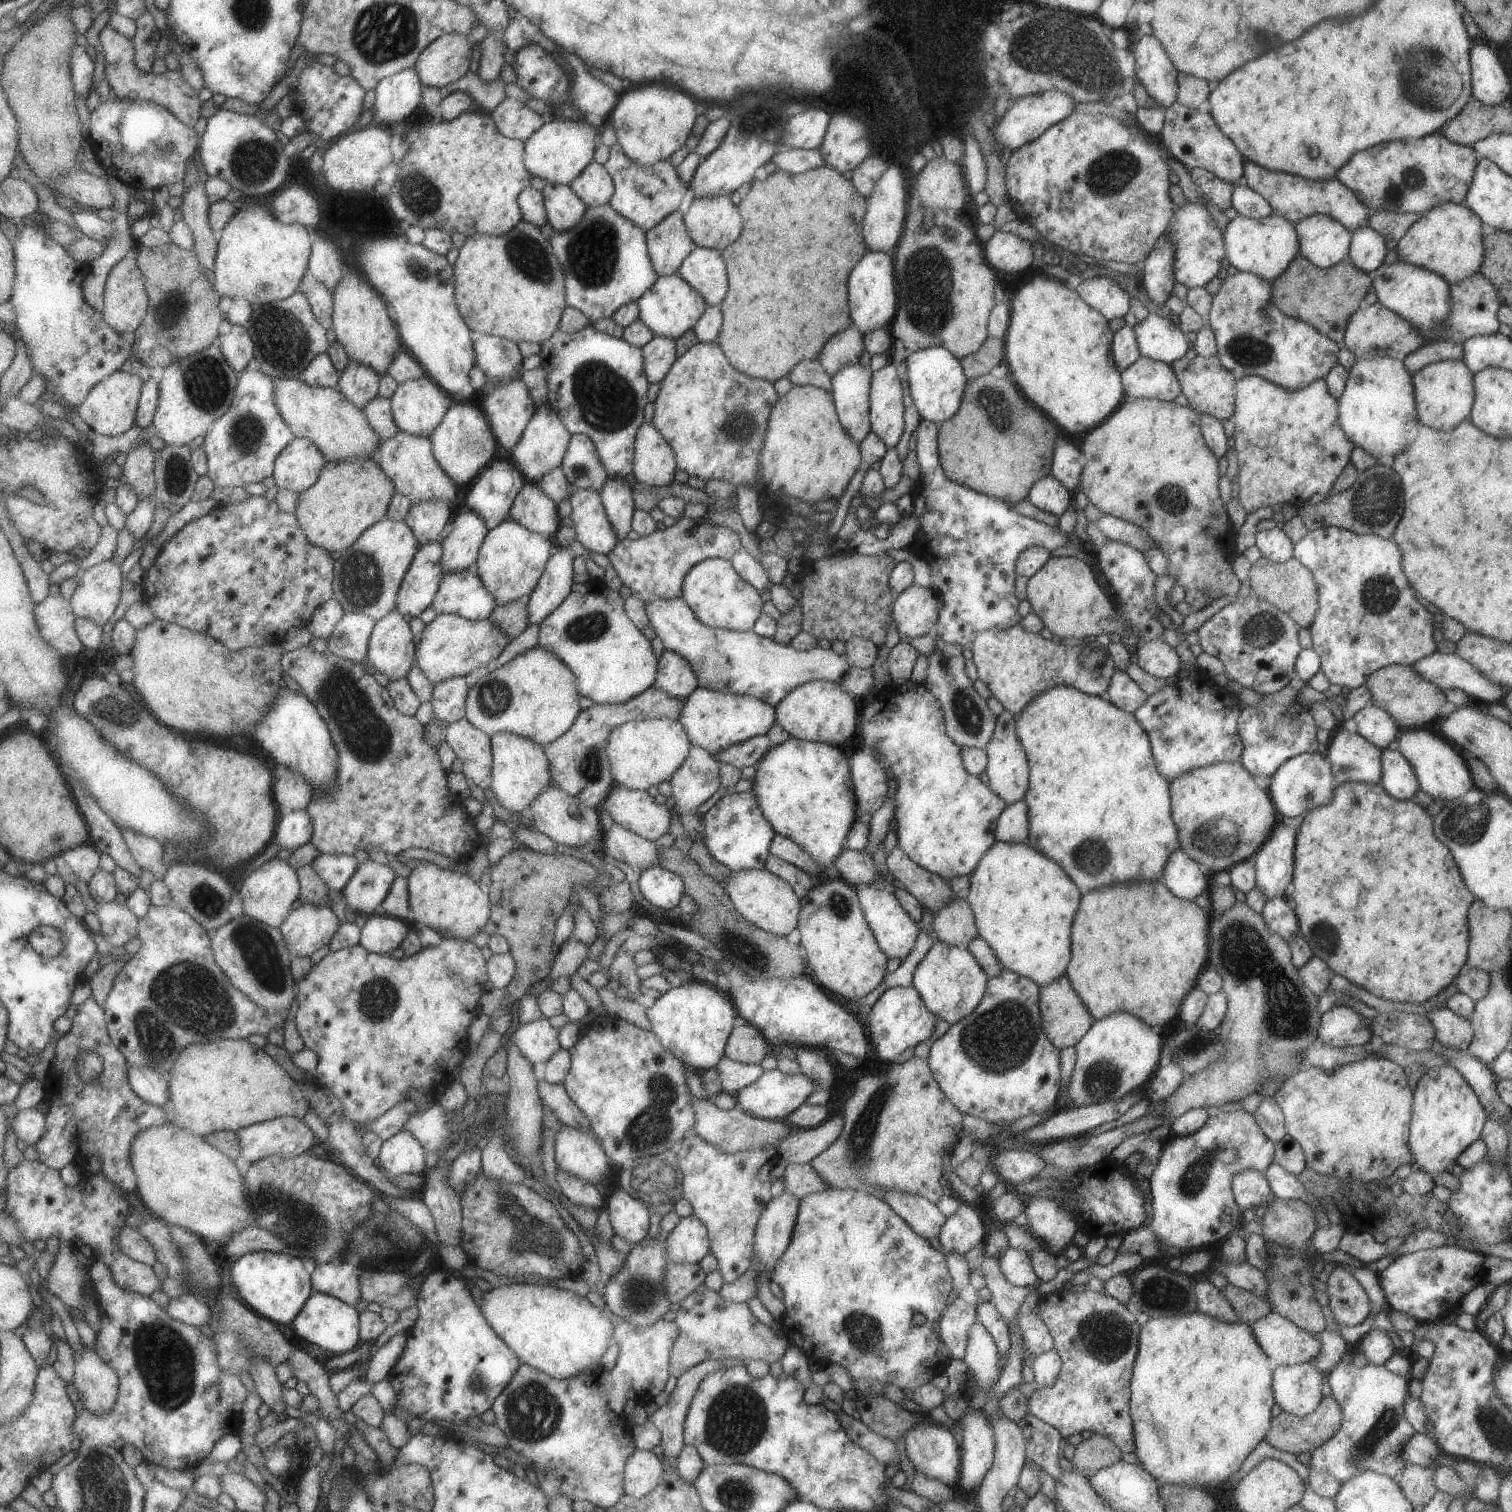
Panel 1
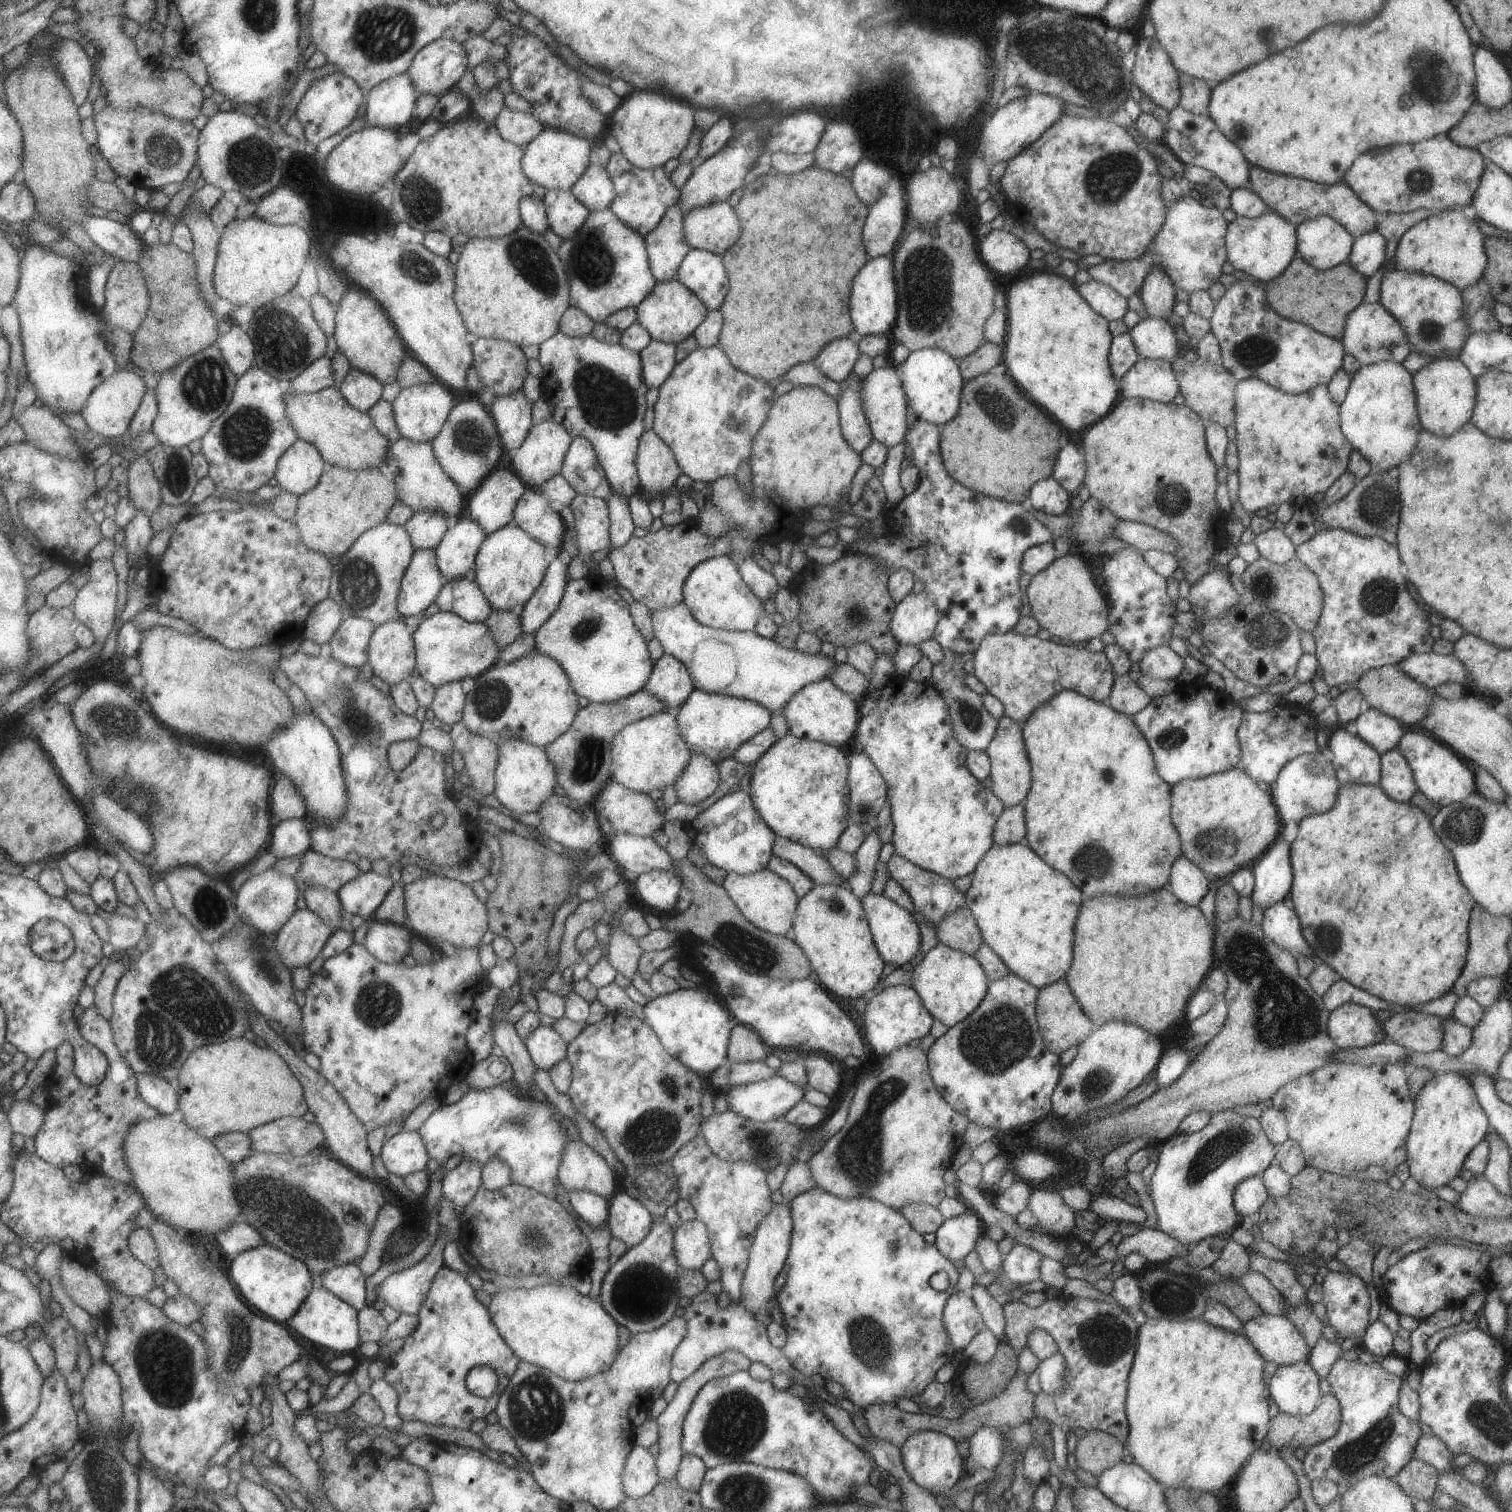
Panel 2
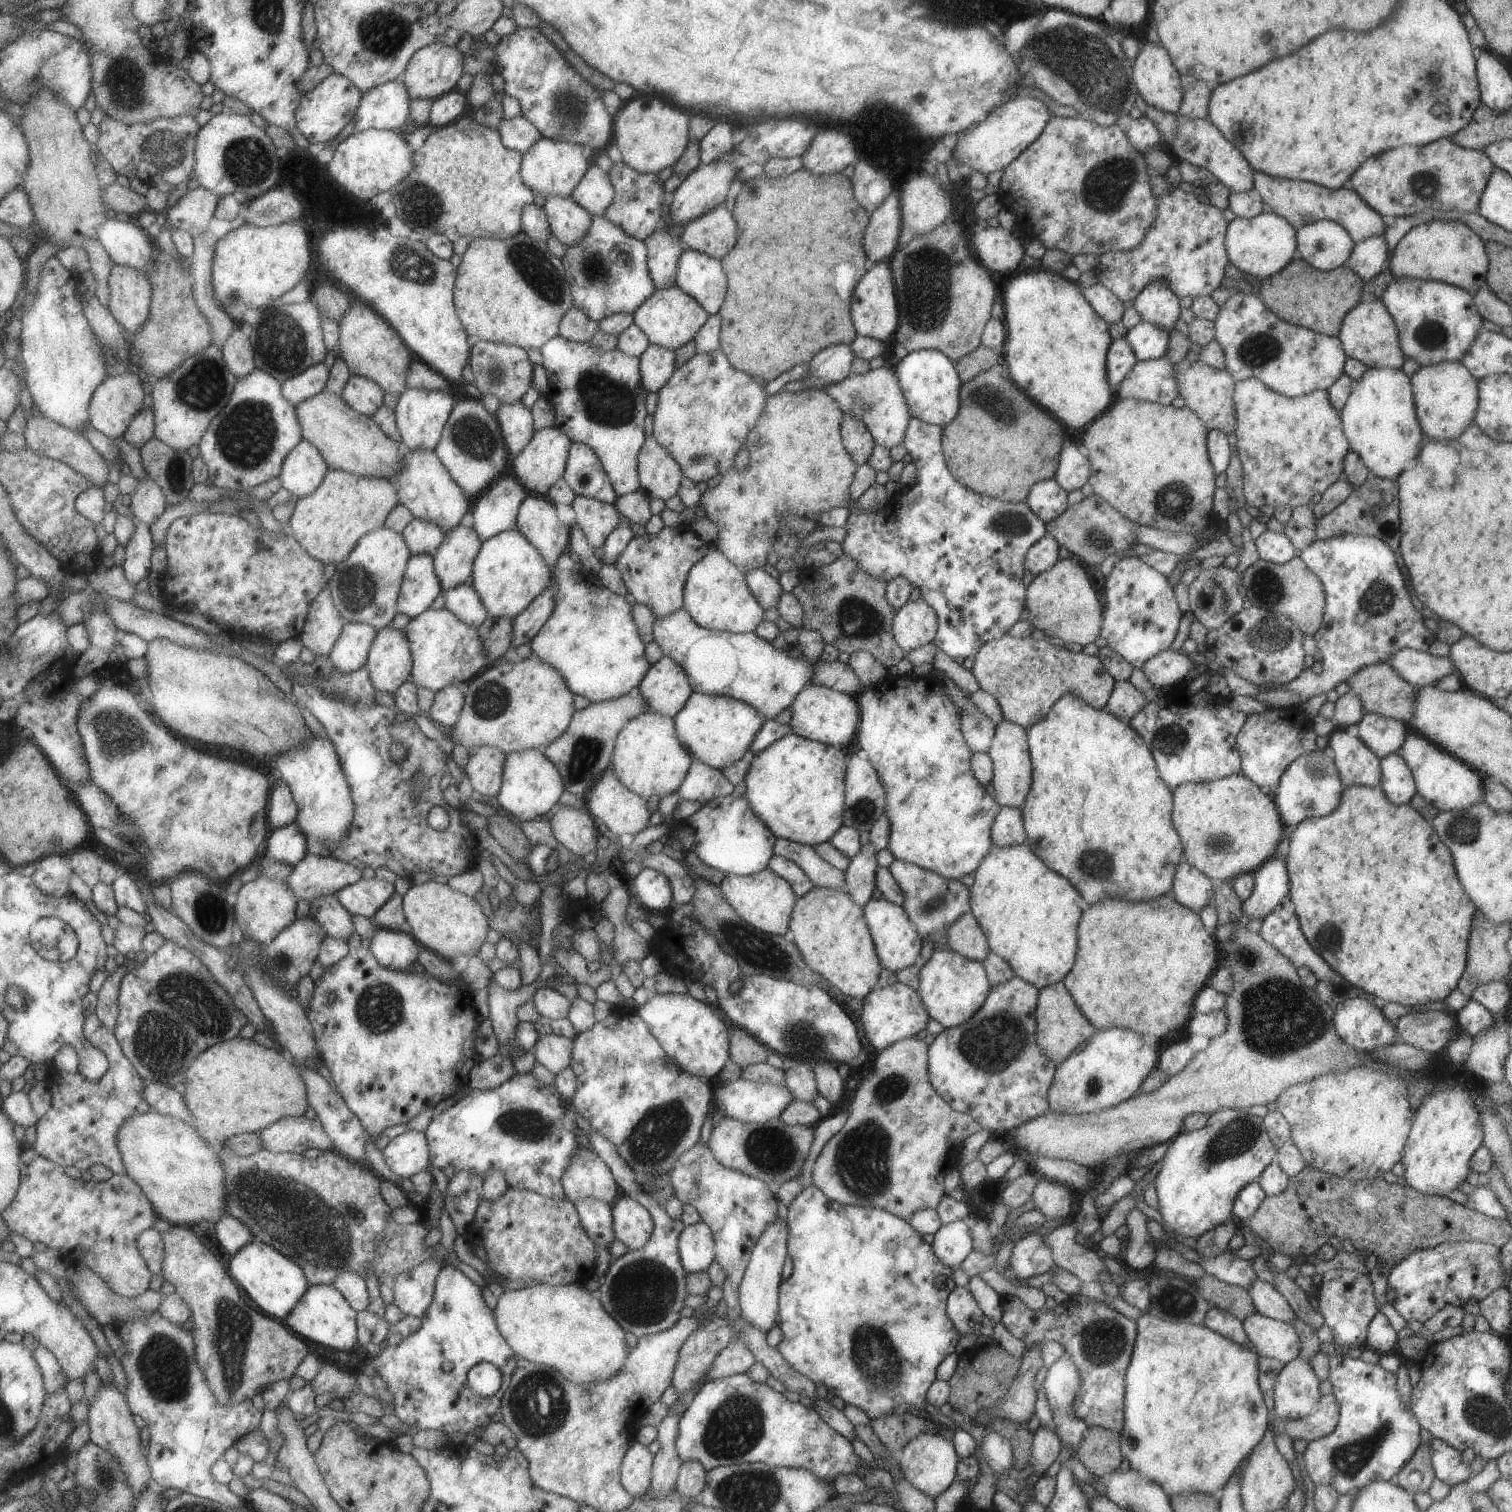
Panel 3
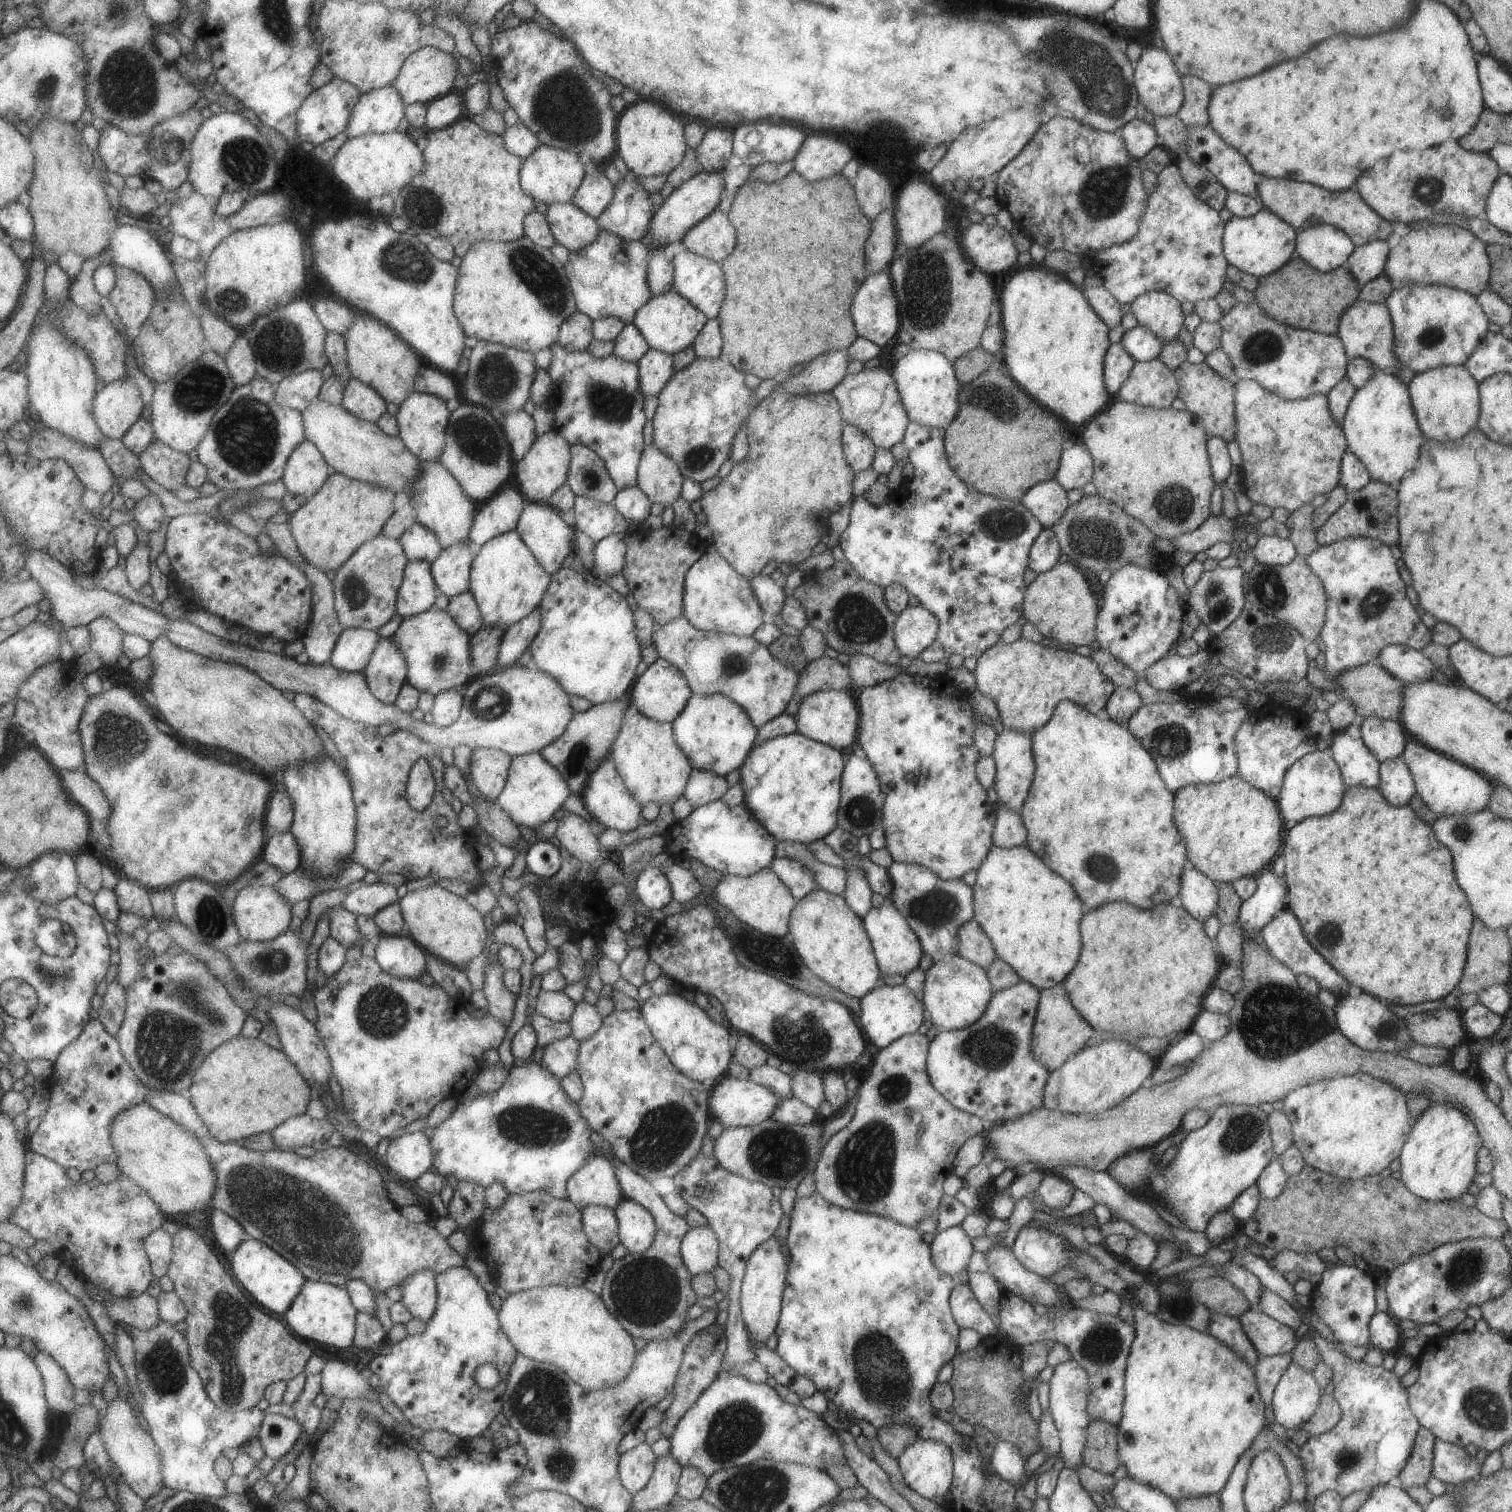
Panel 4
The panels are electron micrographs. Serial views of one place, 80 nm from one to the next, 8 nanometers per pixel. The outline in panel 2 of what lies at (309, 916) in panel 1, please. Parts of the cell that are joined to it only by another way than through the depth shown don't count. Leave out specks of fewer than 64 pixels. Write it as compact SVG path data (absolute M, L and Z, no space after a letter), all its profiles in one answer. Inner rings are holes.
M308 909L297 910L278 934L277 952L281 952L281 958L292 970L309 967L322 954L325 944L338 936L335 933L333 926L325 922L323 916L317 916Z

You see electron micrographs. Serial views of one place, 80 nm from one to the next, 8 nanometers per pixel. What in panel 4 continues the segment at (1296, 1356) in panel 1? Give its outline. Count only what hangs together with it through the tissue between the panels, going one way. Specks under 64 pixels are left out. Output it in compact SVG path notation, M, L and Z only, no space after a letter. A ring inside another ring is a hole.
M1249 1309L1238 1320L1258 1356L1291 1354L1299 1338L1300 1331L1280 1324L1261 1311Z

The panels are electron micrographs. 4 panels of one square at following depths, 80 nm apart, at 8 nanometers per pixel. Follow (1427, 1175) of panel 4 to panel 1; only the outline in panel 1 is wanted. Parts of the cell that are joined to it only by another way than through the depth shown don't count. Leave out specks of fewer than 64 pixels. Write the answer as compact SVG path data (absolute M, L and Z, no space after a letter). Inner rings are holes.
M1449 1066L1429 1068L1412 1091L1411 1119L1407 1148L1413 1156L1412 1168L1427 1172L1431 1178L1448 1172L1455 1158L1477 1138L1487 1121L1477 1096L1463 1076Z

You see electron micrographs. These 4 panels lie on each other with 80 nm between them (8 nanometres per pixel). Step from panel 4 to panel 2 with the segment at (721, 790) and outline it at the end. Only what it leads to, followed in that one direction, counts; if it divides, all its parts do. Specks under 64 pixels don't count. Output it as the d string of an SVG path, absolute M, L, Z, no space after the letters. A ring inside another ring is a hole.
M691 753L689 762L672 786L679 802L695 804L715 792L719 783L717 764L703 754Z

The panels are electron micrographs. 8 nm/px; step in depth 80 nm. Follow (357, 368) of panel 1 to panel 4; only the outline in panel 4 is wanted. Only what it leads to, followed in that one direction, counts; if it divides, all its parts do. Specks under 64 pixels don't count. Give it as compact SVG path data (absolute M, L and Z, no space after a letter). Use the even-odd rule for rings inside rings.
M352 377L344 392L342 406L361 420L379 423L387 413L387 403L377 388Z

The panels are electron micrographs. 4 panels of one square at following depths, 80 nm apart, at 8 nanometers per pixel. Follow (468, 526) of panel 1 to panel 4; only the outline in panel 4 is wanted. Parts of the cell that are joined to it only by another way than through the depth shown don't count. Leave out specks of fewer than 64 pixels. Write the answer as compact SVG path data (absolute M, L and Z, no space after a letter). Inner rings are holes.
M465 540L444 548L444 552L432 565L433 577L440 593L448 598L460 596L471 589L473 562L476 557L469 548L470 543L473 541Z

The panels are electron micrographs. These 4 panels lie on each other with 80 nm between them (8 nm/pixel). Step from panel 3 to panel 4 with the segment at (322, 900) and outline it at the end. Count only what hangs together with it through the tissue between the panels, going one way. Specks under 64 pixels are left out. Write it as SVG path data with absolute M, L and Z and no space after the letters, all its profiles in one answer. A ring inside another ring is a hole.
M341 903L325 911L330 924L330 936L341 942L345 948L364 943L365 938L357 924L357 914L350 912Z

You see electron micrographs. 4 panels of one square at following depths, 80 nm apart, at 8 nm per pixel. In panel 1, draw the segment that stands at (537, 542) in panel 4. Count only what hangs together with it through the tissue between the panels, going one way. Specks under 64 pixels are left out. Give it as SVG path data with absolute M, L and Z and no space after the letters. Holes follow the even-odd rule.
M524 480L521 491L513 498L509 518L542 536L554 536L559 528L555 504L541 492L537 482Z

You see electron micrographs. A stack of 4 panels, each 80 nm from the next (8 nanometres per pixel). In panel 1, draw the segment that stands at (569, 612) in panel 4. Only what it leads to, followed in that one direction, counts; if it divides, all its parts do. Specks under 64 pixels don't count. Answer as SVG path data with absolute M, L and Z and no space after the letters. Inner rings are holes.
M589 579L585 584L573 583L569 596L560 607L538 625L538 646L553 652L568 666L577 680L577 692L597 704L625 704L639 696L653 685L657 672L658 658L655 658L650 641L635 628L623 608L624 599L604 585L603 581Z

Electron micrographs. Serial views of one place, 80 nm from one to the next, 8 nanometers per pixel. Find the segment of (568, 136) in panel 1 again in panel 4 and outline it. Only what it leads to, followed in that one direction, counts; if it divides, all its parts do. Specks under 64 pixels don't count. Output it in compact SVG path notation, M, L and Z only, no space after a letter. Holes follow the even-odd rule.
M540 143L523 160L523 167L519 174L521 189L528 193L533 200L539 200L545 204L568 202L584 178L583 164L577 154L567 152L567 150L549 148Z

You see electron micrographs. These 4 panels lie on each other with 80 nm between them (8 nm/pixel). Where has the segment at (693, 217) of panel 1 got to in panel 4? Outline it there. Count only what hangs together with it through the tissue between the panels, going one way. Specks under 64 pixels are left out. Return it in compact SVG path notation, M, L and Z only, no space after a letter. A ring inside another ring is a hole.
M715 209L689 228L682 242L689 252L720 264L735 247L736 231L727 214Z

